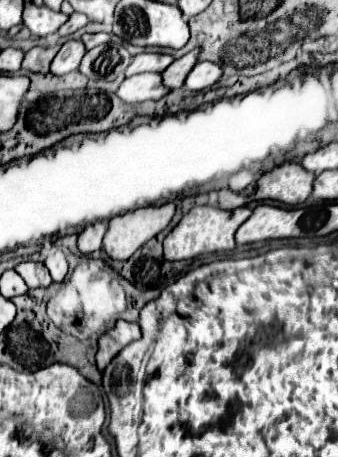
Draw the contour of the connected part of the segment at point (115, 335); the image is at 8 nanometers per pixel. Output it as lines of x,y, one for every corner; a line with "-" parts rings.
118,320
116,328
108,330
102,338
100,338
100,346
98,346
98,354
96,354
96,364
100,370
104,370
108,366
108,362
112,362
112,358
116,358
116,354
128,346
130,342
138,340
142,336
140,326
134,322
124,322

